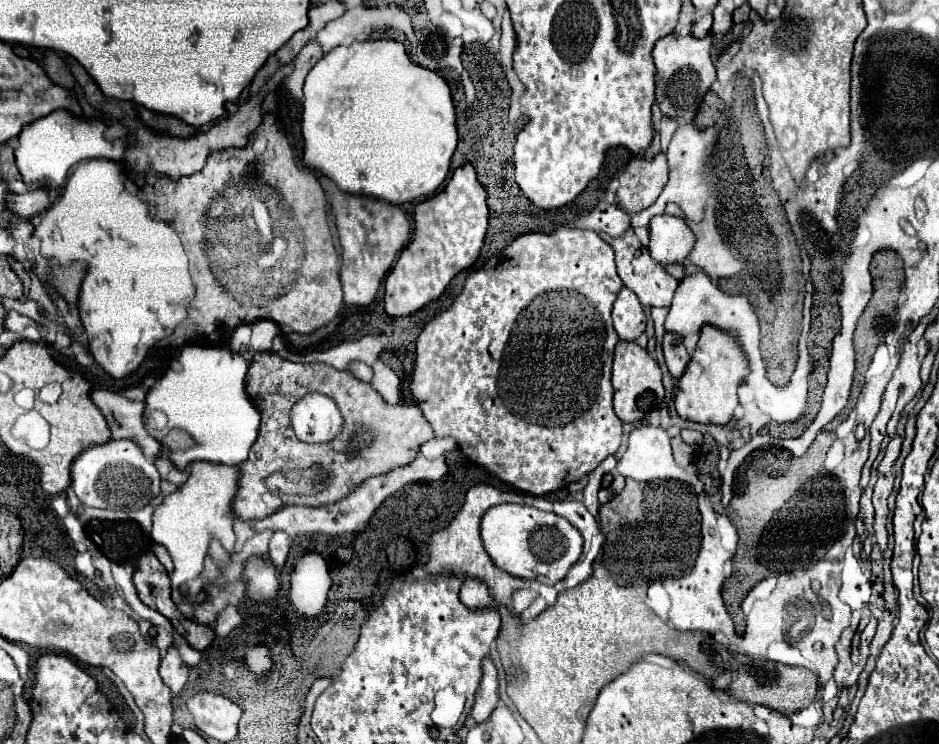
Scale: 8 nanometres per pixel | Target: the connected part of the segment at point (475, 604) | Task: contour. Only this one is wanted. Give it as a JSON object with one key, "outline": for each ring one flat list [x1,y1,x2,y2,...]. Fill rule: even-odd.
{"outline":[[466,578,464,580,464,586,460,590,460,600,468,606,468,608,482,608,482,606,490,606,494,604,488,588,474,580,474,578]]}

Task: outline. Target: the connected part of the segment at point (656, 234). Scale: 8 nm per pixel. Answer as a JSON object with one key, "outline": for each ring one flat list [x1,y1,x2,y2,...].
{"outline":[[660,214,650,220,650,242,648,252,662,266,682,264,694,248,694,232,690,226,676,216]]}

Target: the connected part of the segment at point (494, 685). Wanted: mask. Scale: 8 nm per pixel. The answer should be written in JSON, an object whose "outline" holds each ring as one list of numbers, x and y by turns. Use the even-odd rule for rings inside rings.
{"outline":[[490,658,484,660,484,678,478,688,478,696,472,708,472,718,476,722,486,722,498,704,498,674]]}

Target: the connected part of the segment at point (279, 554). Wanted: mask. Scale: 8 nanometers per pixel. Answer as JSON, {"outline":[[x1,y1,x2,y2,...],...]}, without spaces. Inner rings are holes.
{"outline":[[282,530,274,532,270,538,270,558,274,560,276,568,282,570,288,558,288,550,290,550,290,536]]}

